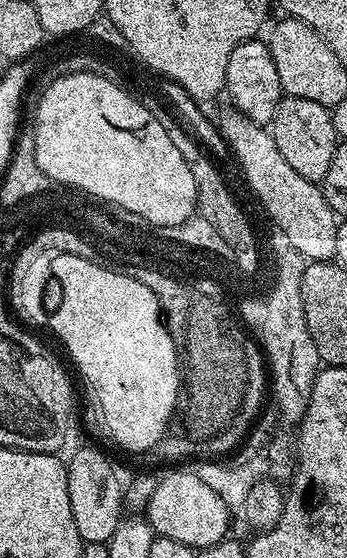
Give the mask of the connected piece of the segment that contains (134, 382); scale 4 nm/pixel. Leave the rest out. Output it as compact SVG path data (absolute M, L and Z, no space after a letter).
M60 254L54 269L58 269L58 277L62 277L64 299L60 302L60 311L54 321L56 331L53 336L62 340L79 375L94 392L111 439L130 453L153 450L167 436L170 416L173 418L176 413L180 362L174 341L166 330L165 320L161 316L148 315L147 287L127 276L102 273L102 268L86 259L78 259L74 254Z

